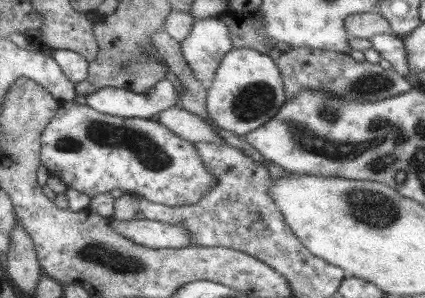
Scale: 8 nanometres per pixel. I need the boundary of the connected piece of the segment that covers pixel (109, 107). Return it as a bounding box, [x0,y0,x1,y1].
[85,79,179,119]

